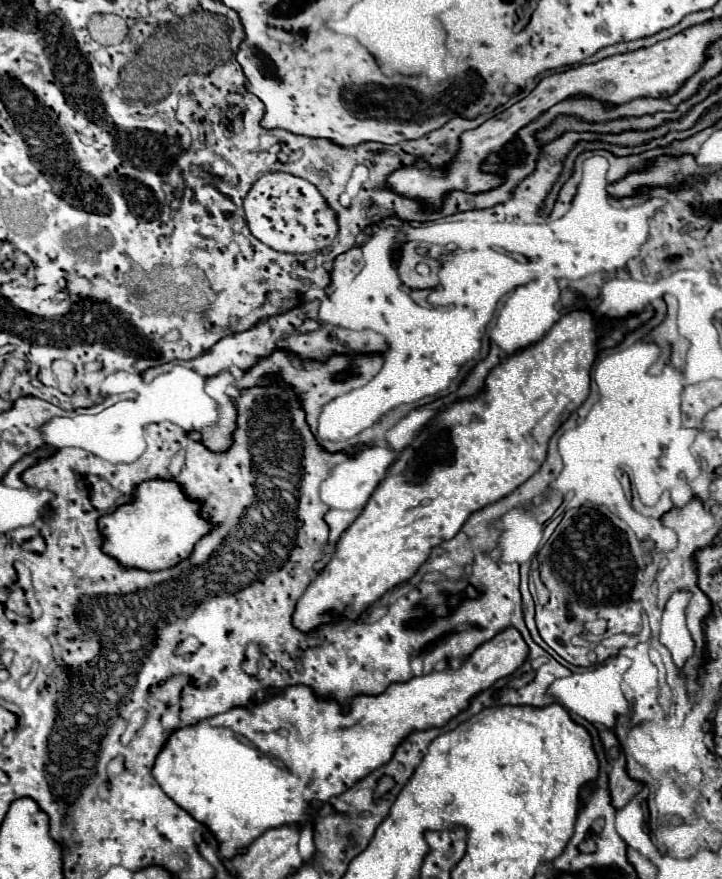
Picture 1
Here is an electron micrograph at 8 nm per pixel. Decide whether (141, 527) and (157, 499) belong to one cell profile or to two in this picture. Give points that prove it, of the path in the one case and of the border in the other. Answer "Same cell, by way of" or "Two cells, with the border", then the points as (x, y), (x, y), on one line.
Same cell, by way of (154, 513)

